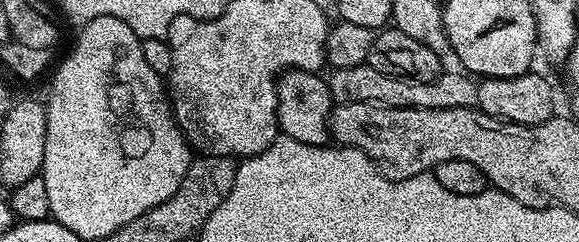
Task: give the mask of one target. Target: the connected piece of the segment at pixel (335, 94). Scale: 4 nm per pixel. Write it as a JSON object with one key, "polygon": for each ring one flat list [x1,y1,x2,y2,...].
{"polygon":[[365,63,361,66,336,68,330,74,332,76,329,76,327,85,335,104,369,102,383,104,386,108,473,108,476,107,475,99,479,89,478,83,463,70,444,71,438,80,406,80,400,76,381,74,381,70,373,70,373,66]]}

